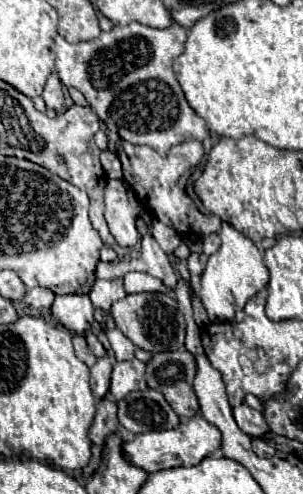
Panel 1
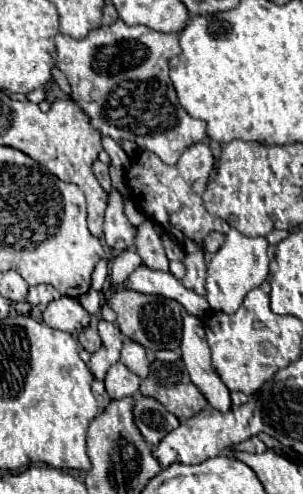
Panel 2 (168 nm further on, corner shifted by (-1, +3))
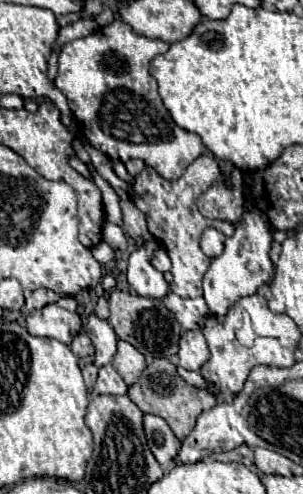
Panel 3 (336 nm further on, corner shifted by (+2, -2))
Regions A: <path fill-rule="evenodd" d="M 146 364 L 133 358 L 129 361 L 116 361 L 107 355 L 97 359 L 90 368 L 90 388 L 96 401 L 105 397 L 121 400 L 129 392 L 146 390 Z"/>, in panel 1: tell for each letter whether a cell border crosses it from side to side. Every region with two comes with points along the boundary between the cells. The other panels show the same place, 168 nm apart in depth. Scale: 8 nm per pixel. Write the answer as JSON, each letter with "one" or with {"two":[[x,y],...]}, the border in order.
{"A":{"two":[[115,360],[111,369],[109,395]]}}

